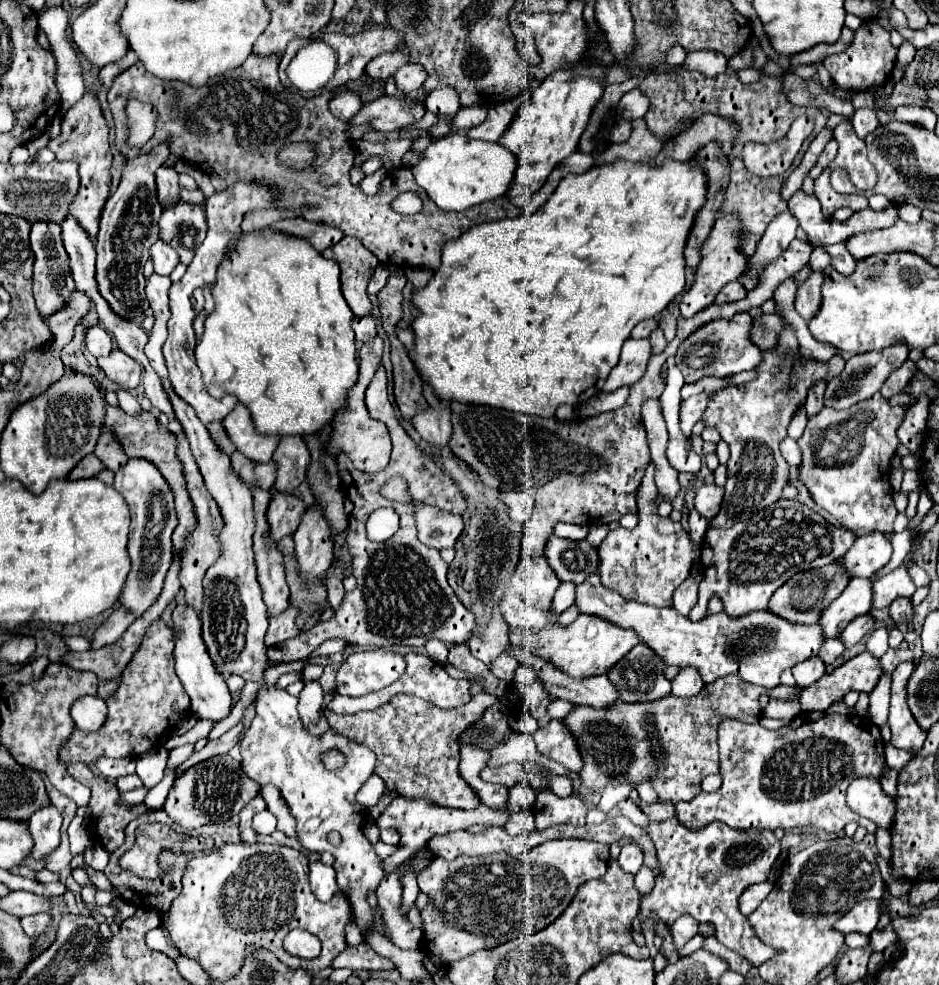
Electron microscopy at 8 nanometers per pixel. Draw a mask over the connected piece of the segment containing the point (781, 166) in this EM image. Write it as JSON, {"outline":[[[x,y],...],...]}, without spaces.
{"outline":[[[800,116],[792,123],[790,132],[772,144],[750,144],[742,158],[748,172],[756,176],[782,176],[794,162],[802,142],[814,129],[814,120]]]}

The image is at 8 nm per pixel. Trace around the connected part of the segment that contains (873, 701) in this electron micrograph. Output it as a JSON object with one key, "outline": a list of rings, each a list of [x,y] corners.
{"outline":[[[883,675],[880,677],[876,688],[870,694],[870,714],[872,722],[882,726],[888,718],[888,706],[890,706],[891,677]]]}

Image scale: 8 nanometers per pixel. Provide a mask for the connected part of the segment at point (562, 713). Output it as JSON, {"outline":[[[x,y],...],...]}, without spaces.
{"outline":[[[561,699],[551,700],[547,712],[551,719],[563,720],[573,709],[574,704]]]}

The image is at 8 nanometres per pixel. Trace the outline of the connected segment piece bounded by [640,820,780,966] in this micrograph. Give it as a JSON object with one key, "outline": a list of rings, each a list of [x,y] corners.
{"outline":[[[666,820],[652,822],[648,834],[656,844],[658,876],[656,888],[644,894],[640,904],[646,926],[654,928],[654,920],[650,918],[652,912],[664,926],[672,926],[682,912],[688,912],[698,922],[714,924],[720,944],[738,952],[754,966],[774,956],[774,950],[758,940],[748,918],[738,910],[738,896],[750,884],[764,882],[780,856],[780,840],[772,830],[736,830],[718,820],[700,830],[688,830],[678,820]]]}

